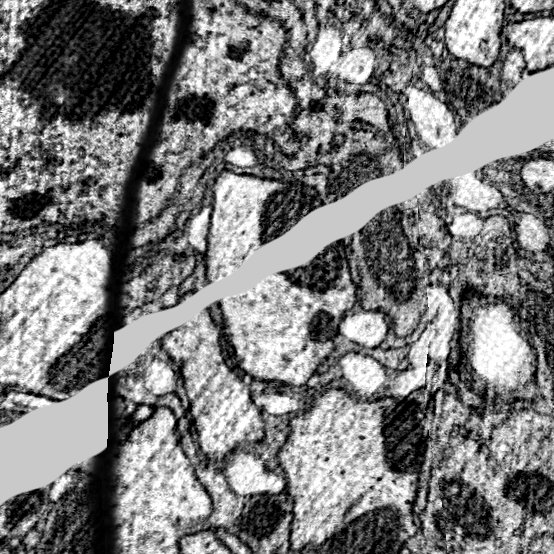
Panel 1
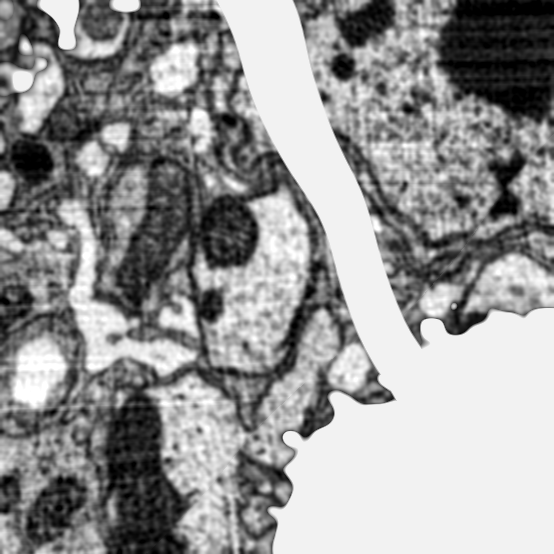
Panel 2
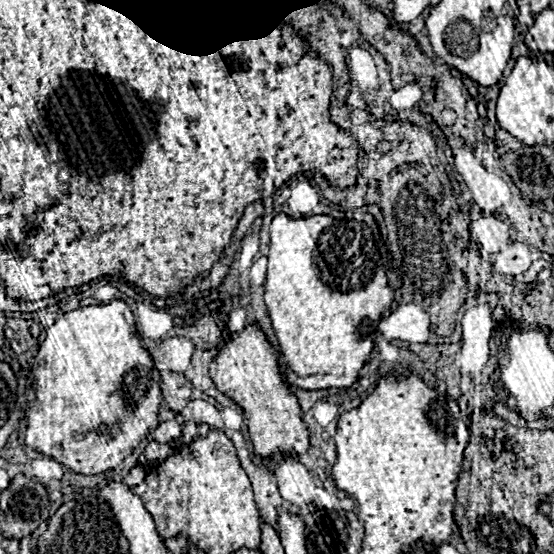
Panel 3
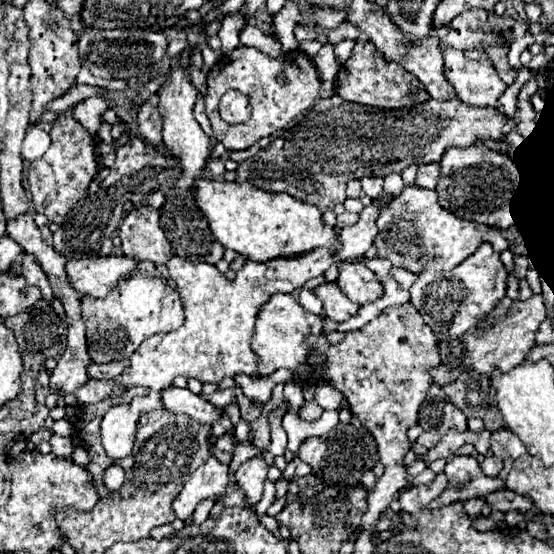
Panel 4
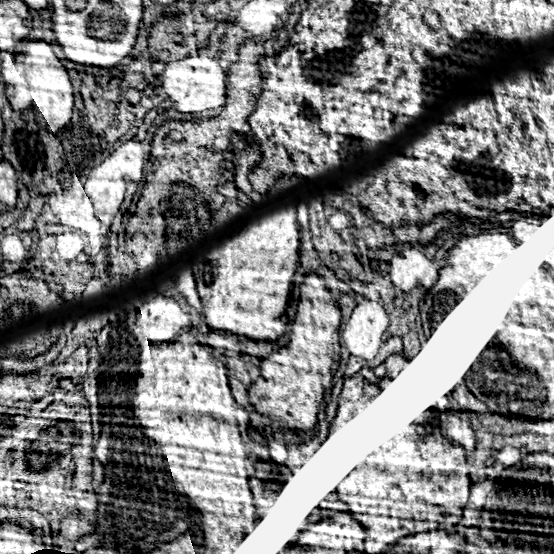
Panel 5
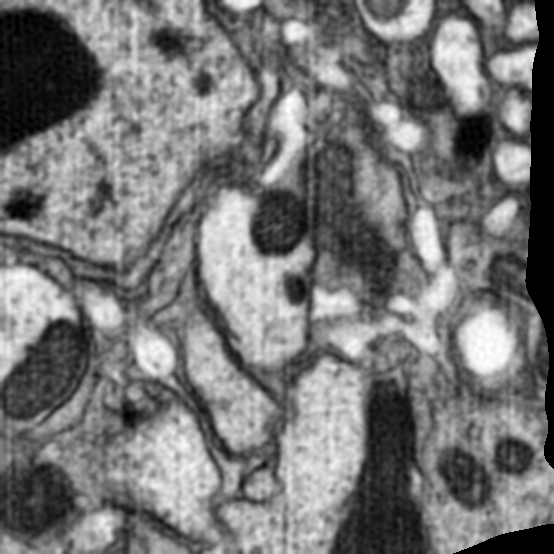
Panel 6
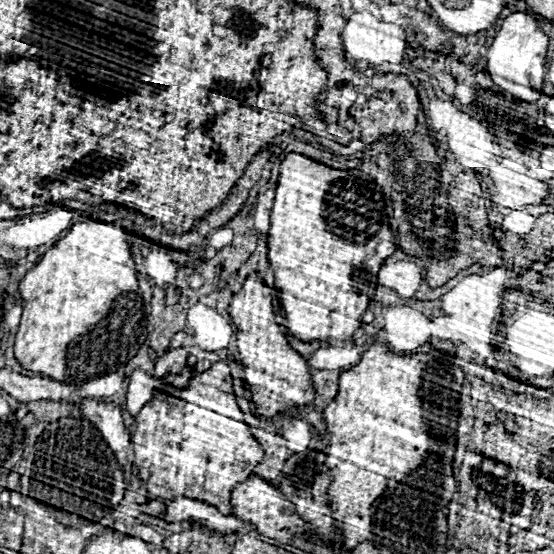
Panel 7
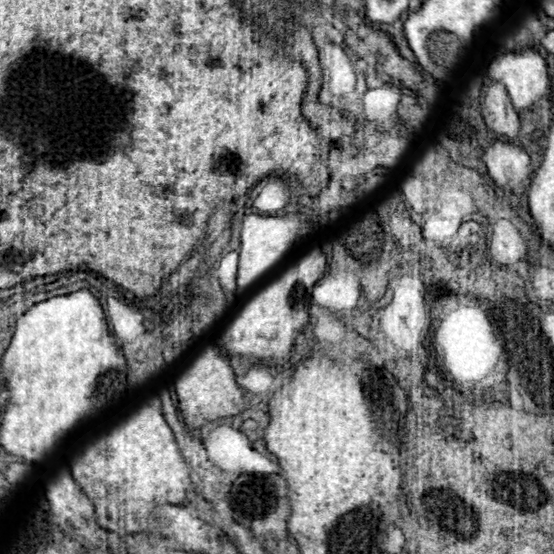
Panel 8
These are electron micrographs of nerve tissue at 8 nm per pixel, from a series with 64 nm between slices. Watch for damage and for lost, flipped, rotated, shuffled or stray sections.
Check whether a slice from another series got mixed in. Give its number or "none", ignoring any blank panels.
4

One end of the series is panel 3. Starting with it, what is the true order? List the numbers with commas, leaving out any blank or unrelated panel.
3, 8, 1, 7, 5, 2, 6

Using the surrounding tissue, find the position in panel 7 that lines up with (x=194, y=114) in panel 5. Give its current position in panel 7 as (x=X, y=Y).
(x=375, y=72)

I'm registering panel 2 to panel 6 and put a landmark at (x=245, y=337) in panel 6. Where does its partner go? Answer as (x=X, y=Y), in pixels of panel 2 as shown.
(x=268, y=349)

